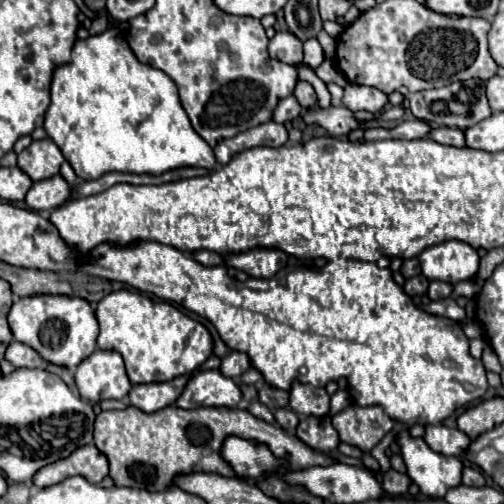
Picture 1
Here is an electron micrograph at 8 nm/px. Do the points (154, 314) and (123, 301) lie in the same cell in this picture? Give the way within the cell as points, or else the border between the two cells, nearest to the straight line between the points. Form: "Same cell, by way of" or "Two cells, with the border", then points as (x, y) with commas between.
Same cell, by way of (148, 312)

